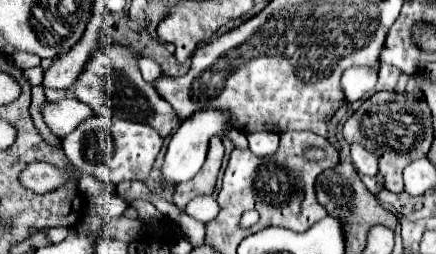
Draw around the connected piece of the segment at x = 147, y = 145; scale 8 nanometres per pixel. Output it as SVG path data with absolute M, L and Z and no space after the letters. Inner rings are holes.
M92 115L88 121L82 121L78 129L74 129L68 137L62 139L62 149L76 167L76 179L88 173L110 185L118 185L122 181L132 181L132 179L144 181L152 169L156 155L160 153L160 147L162 147L162 137L150 125L118 117L98 117L98 115Z

